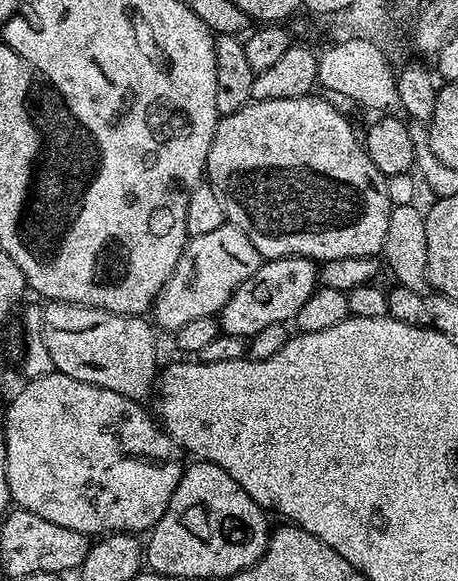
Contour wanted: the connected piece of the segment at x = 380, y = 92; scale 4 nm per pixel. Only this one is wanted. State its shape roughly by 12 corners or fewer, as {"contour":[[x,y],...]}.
{"contour":[[353,38],[319,57],[318,84],[372,113],[400,106],[376,43]]}

